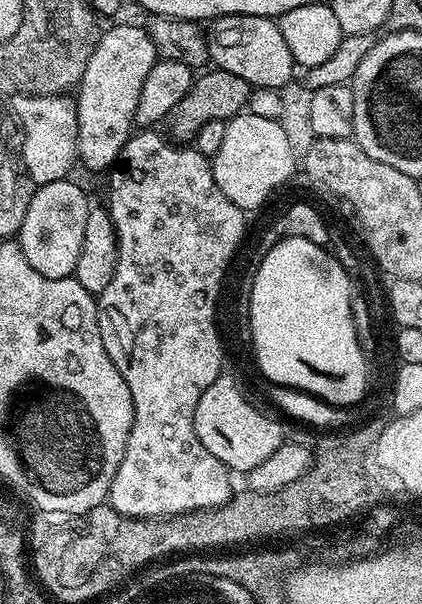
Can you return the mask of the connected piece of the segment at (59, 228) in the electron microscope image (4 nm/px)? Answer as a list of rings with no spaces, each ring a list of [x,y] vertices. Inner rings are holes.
[[[69,178],[40,185],[33,190],[28,211],[16,237],[26,259],[39,274],[47,278],[66,278],[75,272],[83,229],[91,207],[85,191]]]

